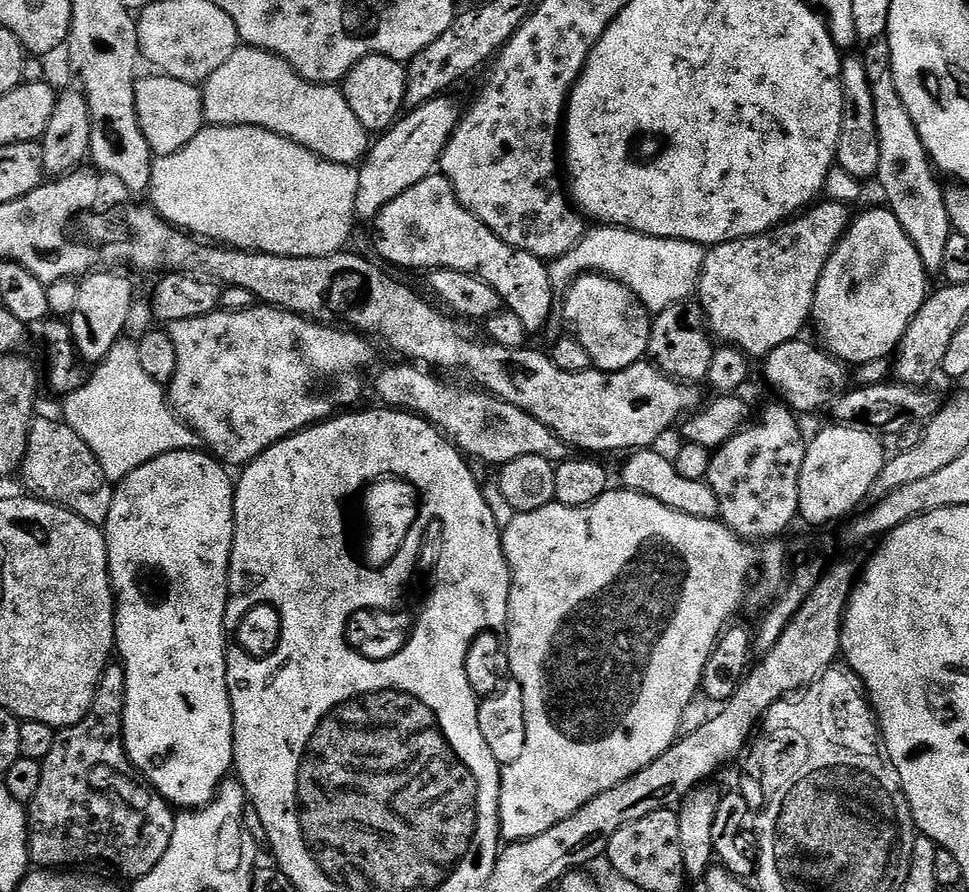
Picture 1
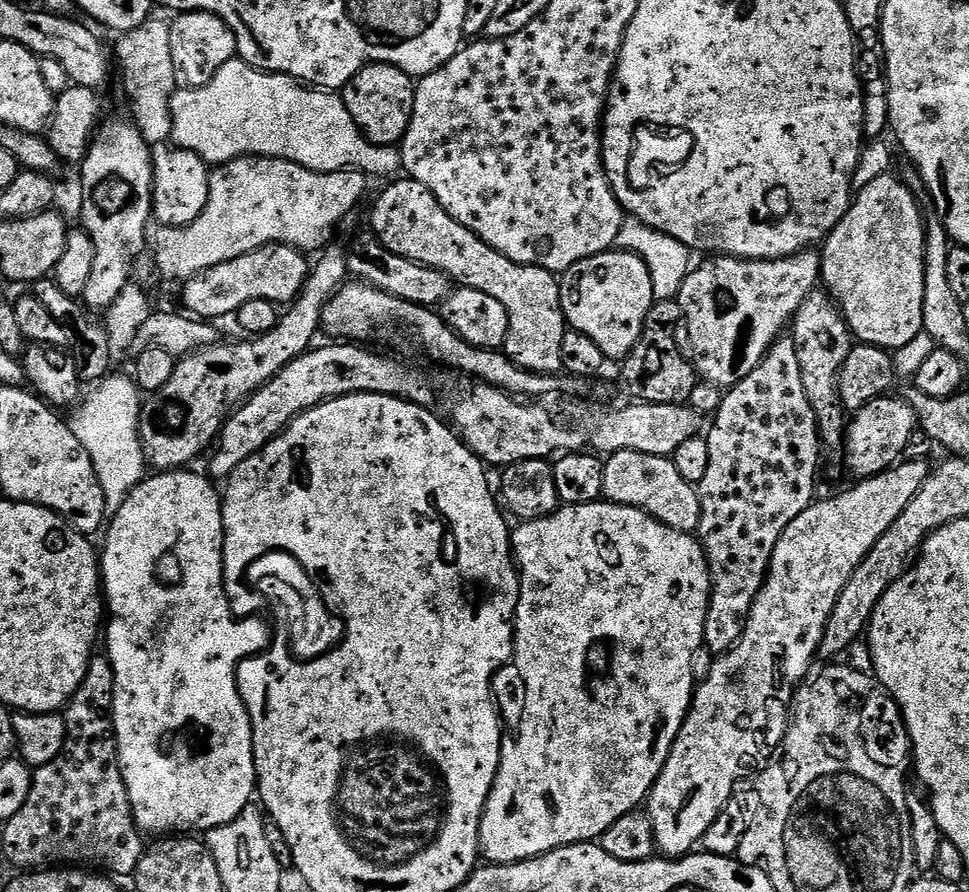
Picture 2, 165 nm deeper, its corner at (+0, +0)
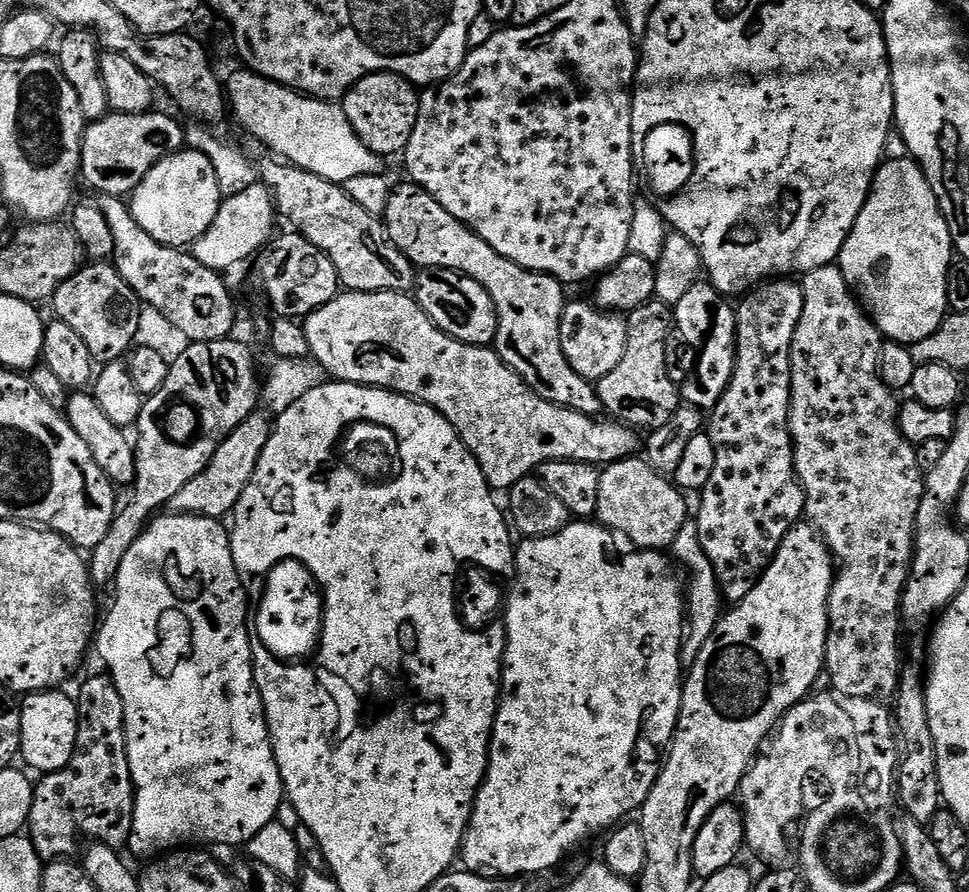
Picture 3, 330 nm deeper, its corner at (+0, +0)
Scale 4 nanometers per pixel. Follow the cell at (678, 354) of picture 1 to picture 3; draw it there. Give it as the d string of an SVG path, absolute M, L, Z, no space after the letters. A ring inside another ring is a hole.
M653 298L632 309L626 319L626 354L622 354L622 362L610 374L595 381L594 387L601 409L611 419L637 430L653 430L665 426L682 404L677 381L672 381L668 369L668 339L674 336L674 312L669 305Z

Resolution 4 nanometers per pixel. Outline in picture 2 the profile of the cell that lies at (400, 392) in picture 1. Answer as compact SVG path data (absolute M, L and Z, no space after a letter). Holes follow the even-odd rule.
M356 342L328 343L332 344L324 344L321 348L313 347L294 358L294 362L287 364L273 380L262 385L229 415L211 453L211 475L217 481L227 481L236 467L246 462L246 458L250 458L255 452L261 452L303 412L317 408L325 400L337 400L340 396L354 394L382 394L426 409L433 407L432 388L418 369L390 356L383 356L380 352L371 352L368 349L371 347L361 346Z

